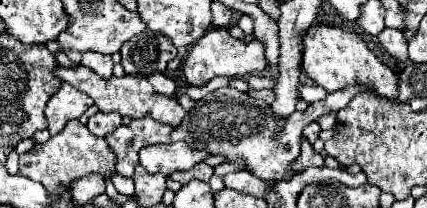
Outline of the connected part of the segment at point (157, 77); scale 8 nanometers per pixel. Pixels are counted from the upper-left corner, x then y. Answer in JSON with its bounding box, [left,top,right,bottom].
[148,72,176,96]

